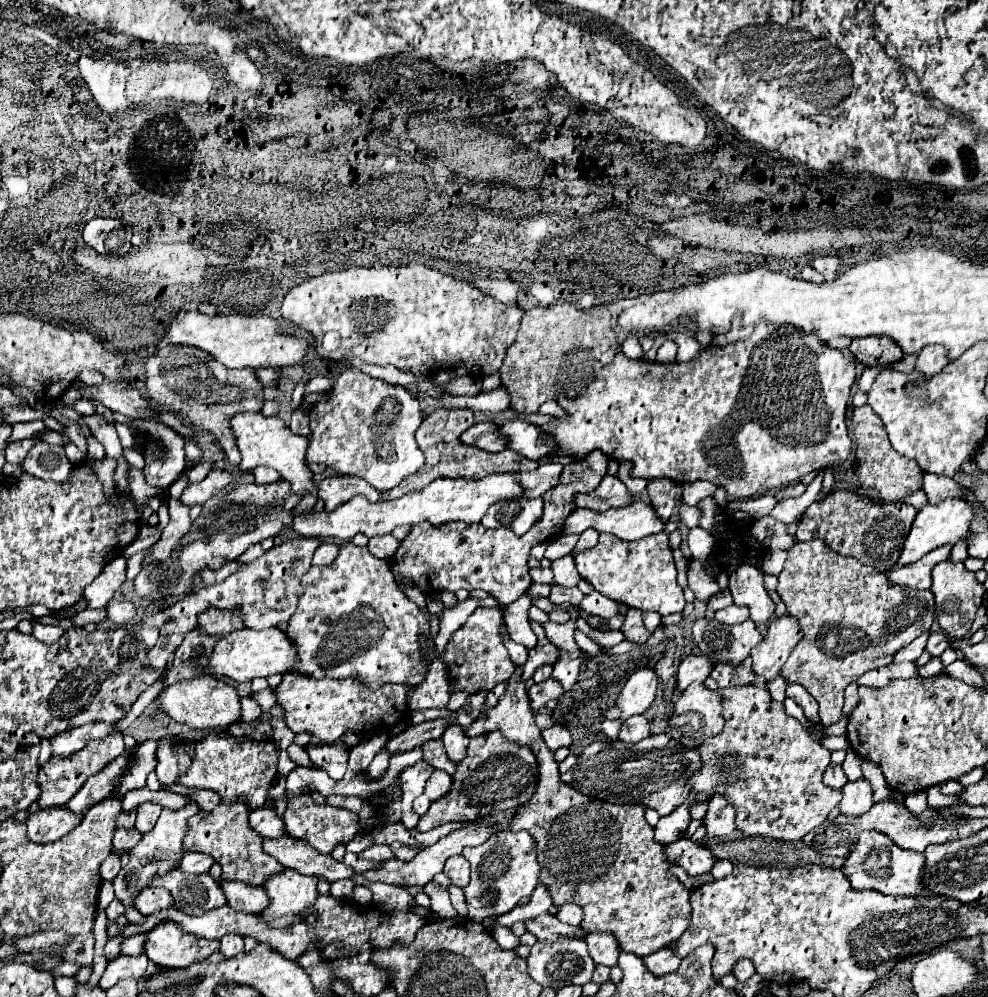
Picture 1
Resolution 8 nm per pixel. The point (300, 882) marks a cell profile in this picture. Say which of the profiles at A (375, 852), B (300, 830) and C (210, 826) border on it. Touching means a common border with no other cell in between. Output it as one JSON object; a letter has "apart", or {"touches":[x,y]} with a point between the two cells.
{"A":"apart","B":"apart","C":{"touches":[273,875]}}

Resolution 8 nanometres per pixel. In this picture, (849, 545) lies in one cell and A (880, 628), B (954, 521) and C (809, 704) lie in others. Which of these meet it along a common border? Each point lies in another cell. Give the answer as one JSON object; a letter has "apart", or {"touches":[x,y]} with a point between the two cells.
{"A":{"touches":[842,554]},"B":{"touches":[906,538]},"C":"apart"}

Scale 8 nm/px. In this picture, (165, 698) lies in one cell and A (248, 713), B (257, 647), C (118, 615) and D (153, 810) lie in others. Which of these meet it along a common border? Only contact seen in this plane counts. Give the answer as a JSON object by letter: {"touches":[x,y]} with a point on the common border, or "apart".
{"A":{"touches":[240,709]},"B":{"touches":[213,675]},"C":"apart","D":"apart"}

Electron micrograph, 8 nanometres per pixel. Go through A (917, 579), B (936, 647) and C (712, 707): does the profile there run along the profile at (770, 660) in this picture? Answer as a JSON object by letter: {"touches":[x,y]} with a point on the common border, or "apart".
{"A":"apart","B":"apart","C":"apart"}

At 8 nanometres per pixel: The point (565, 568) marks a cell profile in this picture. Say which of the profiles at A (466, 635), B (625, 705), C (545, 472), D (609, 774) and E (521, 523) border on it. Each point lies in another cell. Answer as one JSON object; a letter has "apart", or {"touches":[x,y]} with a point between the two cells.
{"A":"apart","B":"apart","C":"apart","D":"apart","E":"apart"}

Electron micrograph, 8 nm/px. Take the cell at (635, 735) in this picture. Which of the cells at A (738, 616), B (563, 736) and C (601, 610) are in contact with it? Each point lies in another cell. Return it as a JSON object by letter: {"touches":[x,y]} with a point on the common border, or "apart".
{"A":"apart","B":"apart","C":"apart"}

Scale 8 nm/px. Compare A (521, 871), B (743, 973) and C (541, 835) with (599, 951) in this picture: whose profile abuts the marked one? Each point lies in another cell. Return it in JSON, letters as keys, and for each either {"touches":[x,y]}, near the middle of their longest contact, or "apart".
{"A":"apart","B":"apart","C":{"touches":[610,933]}}

